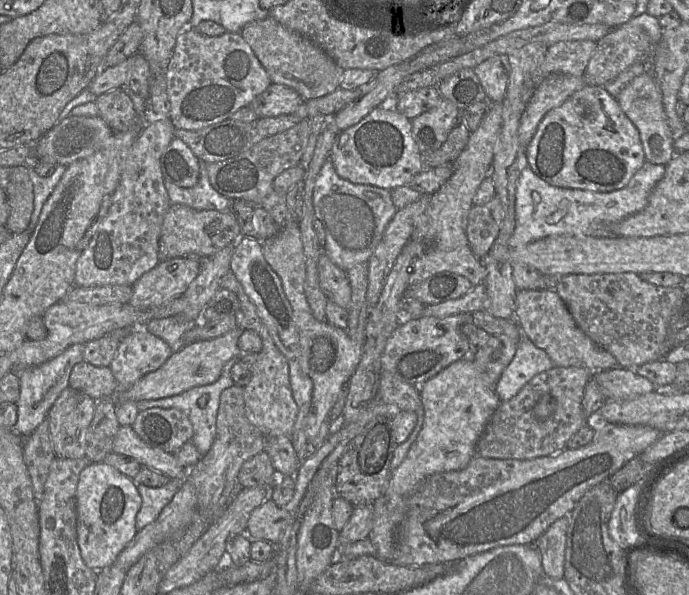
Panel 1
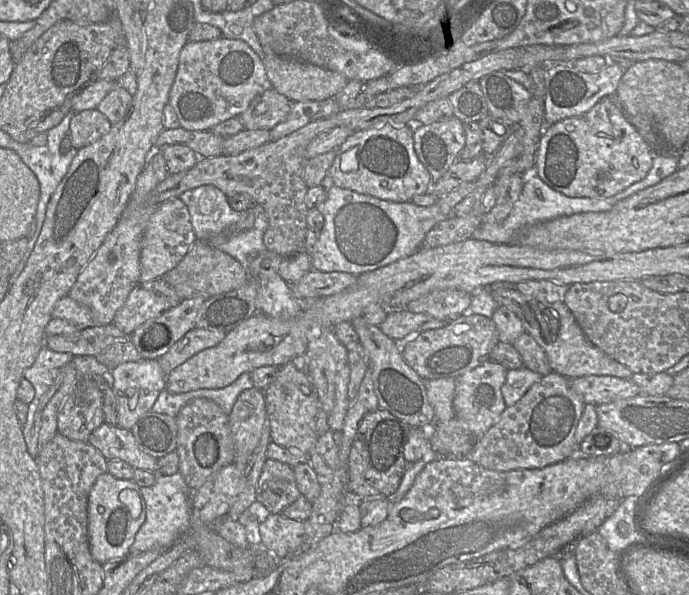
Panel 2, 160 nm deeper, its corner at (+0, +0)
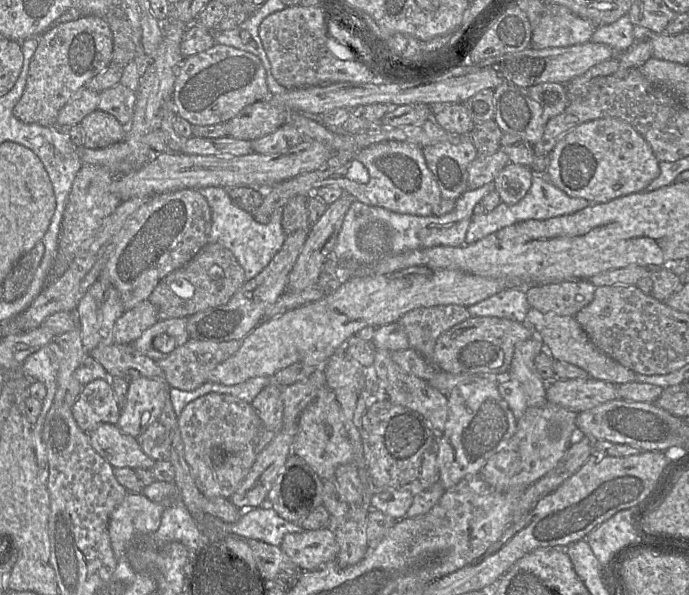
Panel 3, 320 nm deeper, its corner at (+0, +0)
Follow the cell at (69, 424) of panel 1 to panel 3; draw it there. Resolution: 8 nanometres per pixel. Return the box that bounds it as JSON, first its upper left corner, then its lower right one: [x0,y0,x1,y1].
[72,379,121,433]

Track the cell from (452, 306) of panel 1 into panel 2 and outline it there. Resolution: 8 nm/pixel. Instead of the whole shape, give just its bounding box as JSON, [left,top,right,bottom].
[380,309,449,343]

